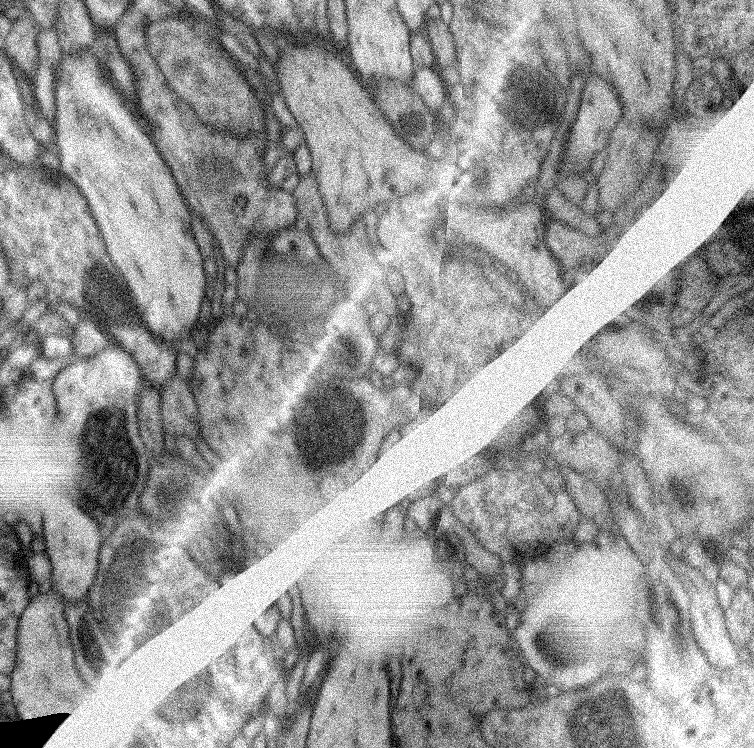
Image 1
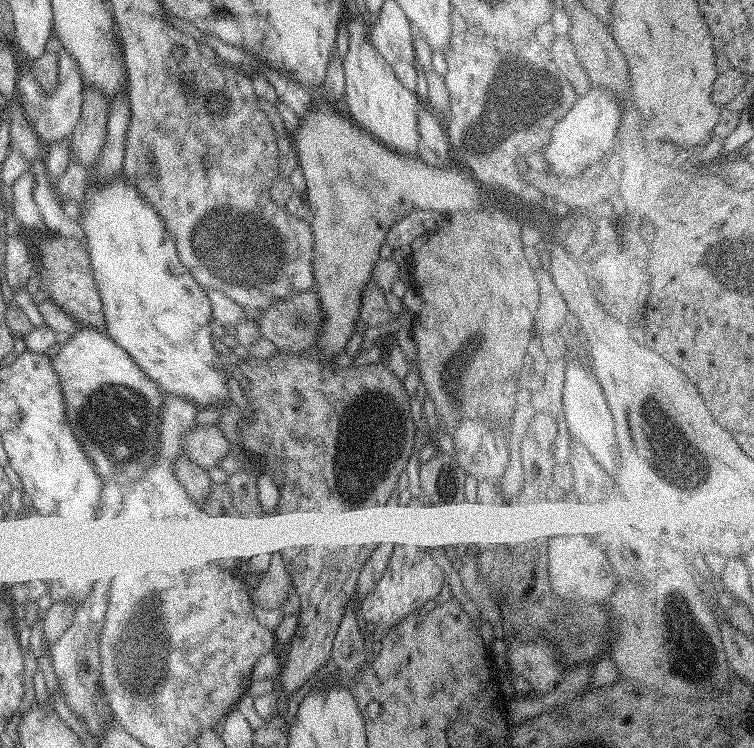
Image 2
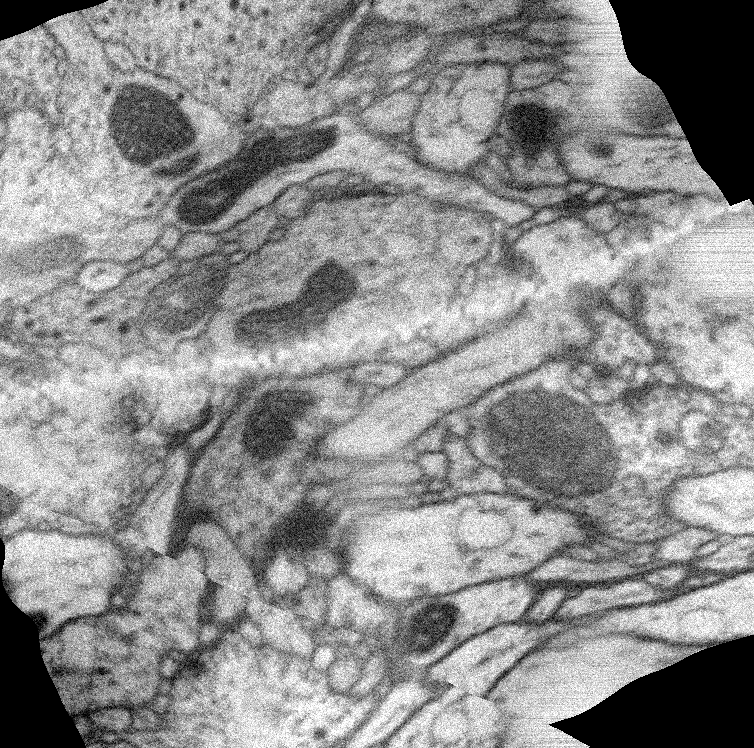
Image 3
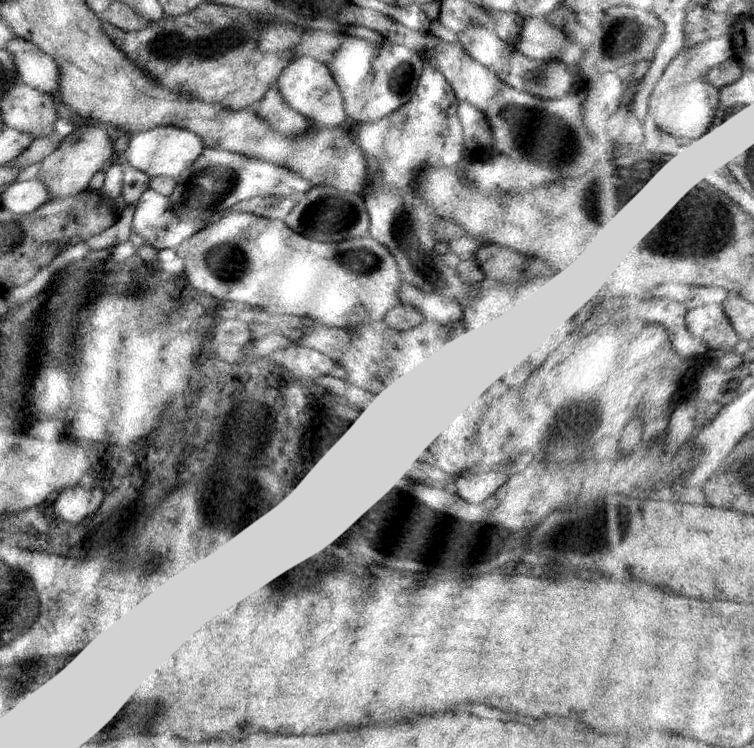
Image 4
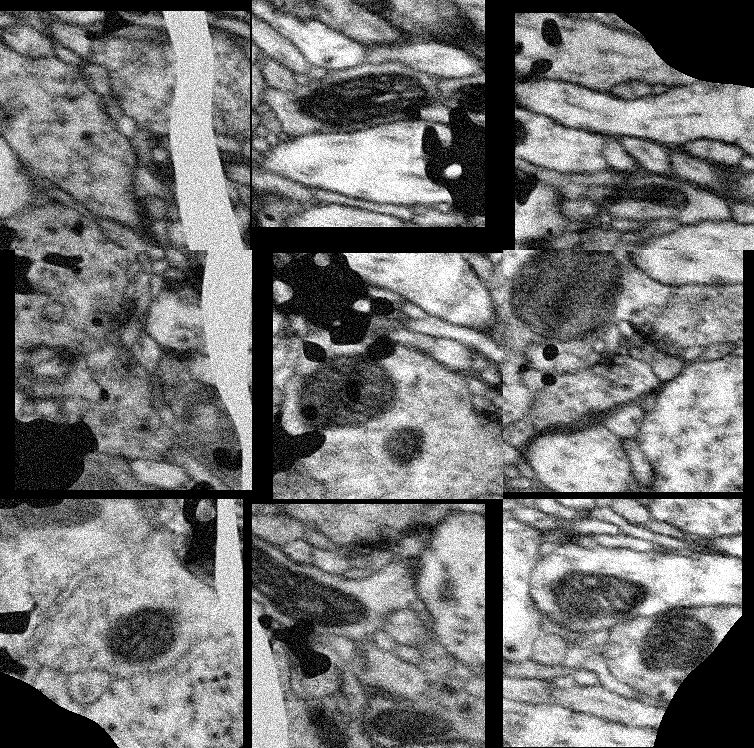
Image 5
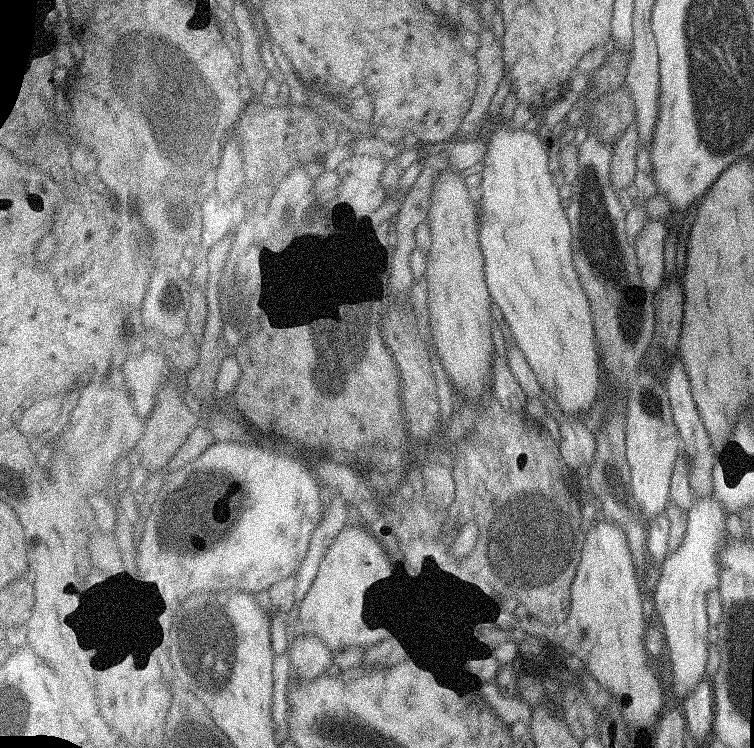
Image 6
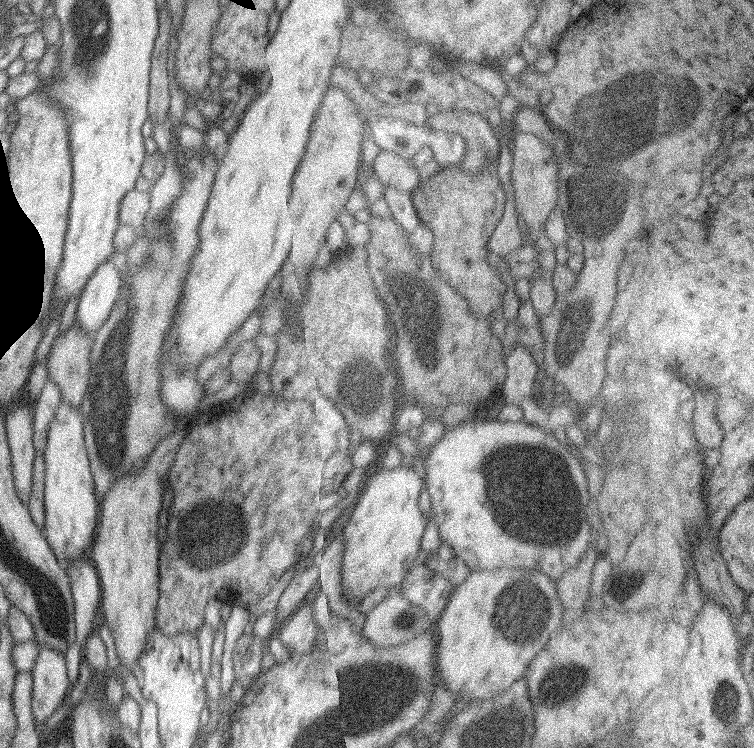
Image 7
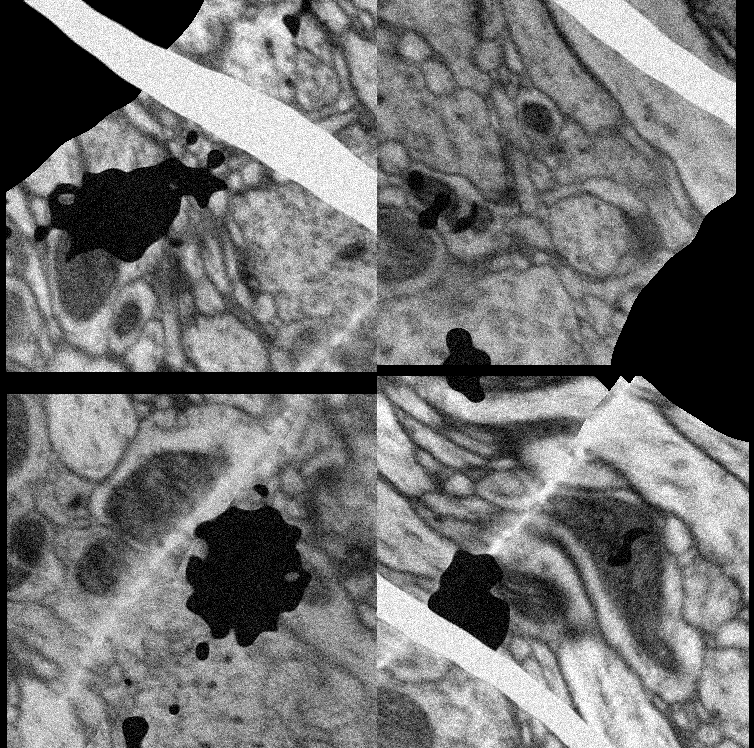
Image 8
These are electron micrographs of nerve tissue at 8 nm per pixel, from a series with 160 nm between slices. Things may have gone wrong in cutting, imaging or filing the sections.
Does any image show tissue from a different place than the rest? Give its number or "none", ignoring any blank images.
4

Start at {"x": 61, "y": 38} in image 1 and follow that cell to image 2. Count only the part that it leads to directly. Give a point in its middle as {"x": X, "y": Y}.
{"x": 86, "y": 135}

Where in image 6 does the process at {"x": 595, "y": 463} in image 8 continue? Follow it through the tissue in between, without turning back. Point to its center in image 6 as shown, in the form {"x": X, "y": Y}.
{"x": 651, "y": 241}

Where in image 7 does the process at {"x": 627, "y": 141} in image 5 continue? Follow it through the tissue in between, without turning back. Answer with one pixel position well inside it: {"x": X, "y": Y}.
{"x": 43, "y": 409}

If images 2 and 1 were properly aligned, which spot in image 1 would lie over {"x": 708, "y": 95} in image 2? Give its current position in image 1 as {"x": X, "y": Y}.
{"x": 680, "y": 106}

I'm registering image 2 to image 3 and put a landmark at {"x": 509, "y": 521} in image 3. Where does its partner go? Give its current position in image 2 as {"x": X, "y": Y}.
{"x": 166, "y": 304}

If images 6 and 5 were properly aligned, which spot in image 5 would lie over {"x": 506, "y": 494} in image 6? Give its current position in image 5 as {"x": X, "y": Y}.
{"x": 516, "y": 292}

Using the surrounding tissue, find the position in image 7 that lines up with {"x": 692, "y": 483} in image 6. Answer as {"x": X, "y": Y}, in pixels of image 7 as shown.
{"x": 25, "y": 475}

